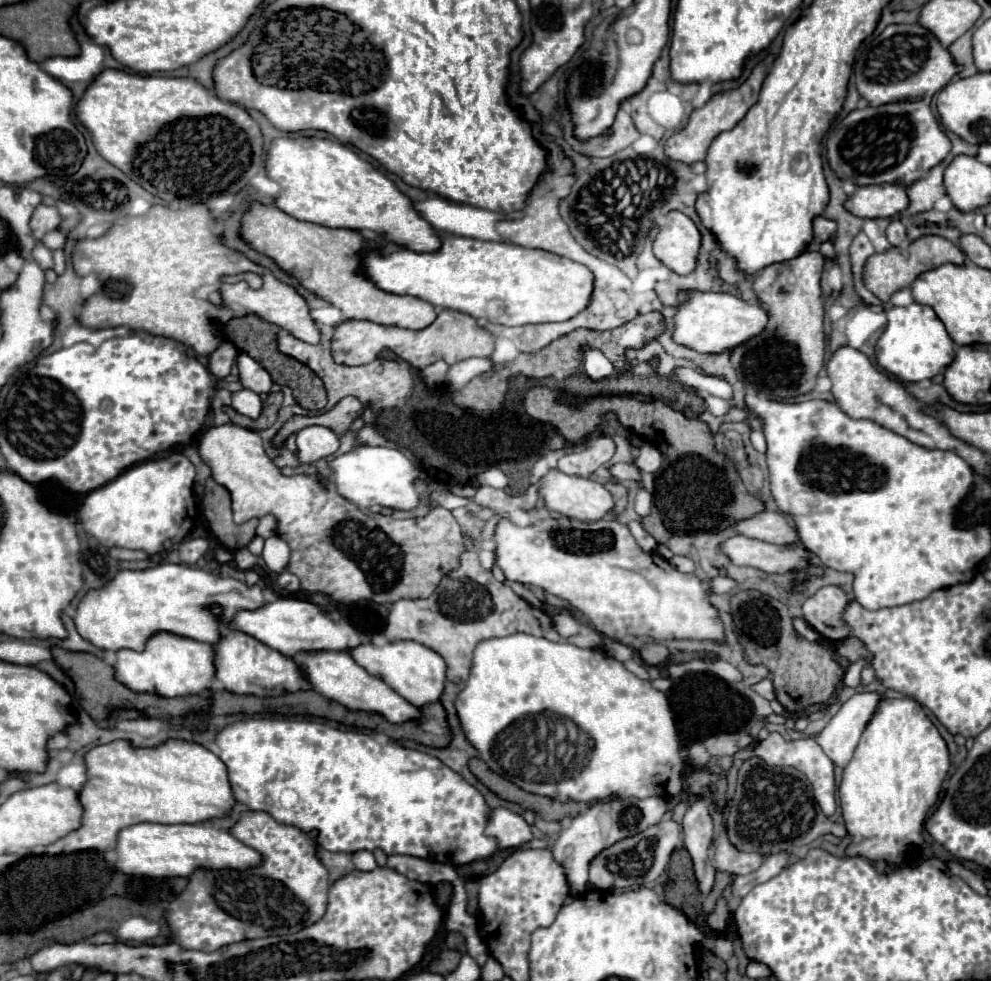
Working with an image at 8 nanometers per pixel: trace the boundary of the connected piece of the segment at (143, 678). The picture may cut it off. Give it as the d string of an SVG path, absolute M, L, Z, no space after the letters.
M168 631L154 633L142 653L136 651L118 651L114 663L114 677L122 685L132 691L156 693L162 697L182 697L194 695L210 689L210 681L214 679L212 671L212 645L174 635Z

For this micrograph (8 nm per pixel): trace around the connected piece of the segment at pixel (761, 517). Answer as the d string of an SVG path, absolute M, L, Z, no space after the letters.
M760 511L734 525L734 531L774 545L790 545L796 541L796 529L788 525L784 515L774 511Z

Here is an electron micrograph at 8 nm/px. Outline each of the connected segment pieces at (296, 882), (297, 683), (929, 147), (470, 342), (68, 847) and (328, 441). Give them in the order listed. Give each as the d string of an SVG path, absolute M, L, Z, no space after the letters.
M242 811L240 819L234 823L230 833L244 845L256 849L262 855L262 865L244 871L238 869L196 869L190 875L188 887L173 899L166 909L166 921L176 935L176 943L182 949L216 951L222 945L240 943L244 939L258 939L268 935L290 935L322 919L328 903L328 871L316 857L318 851L318 831L300 831L298 827L278 823L266 811Z
M222 631L218 643L214 645L214 667L216 679L224 685L224 689L232 693L278 697L286 691L310 689L308 681L302 677L300 669L294 665L292 659L252 639L250 635L244 635L242 631Z
M898 101L880 107L864 107L848 113L830 133L826 143L826 157L832 171L842 181L852 181L854 185L874 185L874 183L894 183L910 185L918 181L926 171L938 165L950 151L950 141L942 127L938 125L930 105L924 101Z
M452 309L438 311L438 317L434 319L434 323L420 331L378 325L372 321L354 321L354 319L348 319L334 327L332 357L340 365L372 363L376 355L386 347L392 349L404 361L408 361L412 367L424 369L440 357L450 365L464 361L468 357L490 357L494 351L494 337L486 329L482 329L474 317L460 311L452 311Z
M118 739L96 745L84 755L86 783L78 793L82 823L76 831L48 845L48 855L68 851L108 851L116 845L120 829L136 823L200 823L226 815L232 805L228 771L220 759L198 743L168 739L156 747L132 747Z
M306 427L298 433L298 459L300 463L312 463L322 457L334 455L340 447L338 435L328 427Z

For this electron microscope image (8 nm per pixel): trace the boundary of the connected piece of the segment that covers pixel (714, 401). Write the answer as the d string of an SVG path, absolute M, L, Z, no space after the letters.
M700 395L700 397L704 399L706 411L712 413L712 415L724 415L730 409L730 403L724 401L724 399L718 399L718 397L712 397L712 395Z

